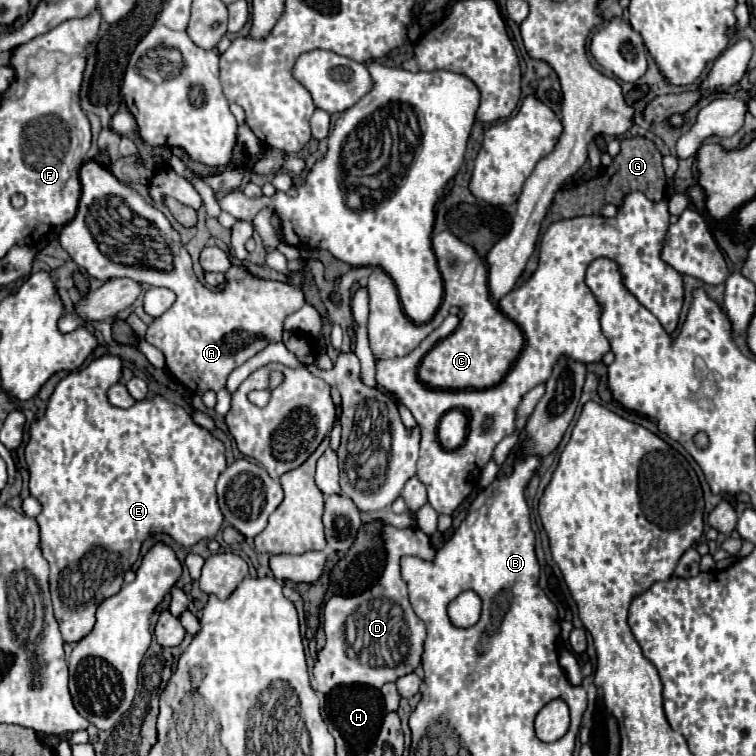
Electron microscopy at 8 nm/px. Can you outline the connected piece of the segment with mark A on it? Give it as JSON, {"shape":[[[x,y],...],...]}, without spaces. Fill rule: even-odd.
{"shape":[[[90,160],[80,170],[82,196],[78,204],[78,212],[70,224],[64,226],[60,234],[62,248],[70,254],[70,258],[78,264],[78,268],[86,270],[90,276],[98,280],[110,278],[130,278],[144,286],[166,286],[176,294],[176,302],[168,310],[166,316],[156,318],[146,332],[146,342],[160,348],[166,356],[168,372],[190,392],[202,396],[206,390],[220,390],[226,386],[226,378],[254,354],[264,350],[272,342],[282,340],[282,322],[288,314],[296,312],[304,306],[304,294],[300,288],[286,282],[272,282],[262,278],[252,278],[244,268],[232,266],[226,272],[226,284],[222,290],[204,288],[190,262],[190,254],[180,242],[180,234],[170,226],[168,218],[148,204],[132,186],[122,184],[110,170],[102,168],[98,162]]]}

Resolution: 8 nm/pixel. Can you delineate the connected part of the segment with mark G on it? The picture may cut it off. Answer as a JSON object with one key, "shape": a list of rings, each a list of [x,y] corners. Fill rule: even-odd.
{"shape":[[[626,138],[622,140],[622,150],[614,158],[612,166],[606,168],[606,174],[588,180],[572,190],[560,190],[554,196],[554,202],[542,220],[542,230],[546,230],[552,222],[558,218],[574,218],[574,216],[584,216],[584,214],[600,214],[602,206],[606,204],[622,204],[622,198],[626,192],[640,190],[642,194],[650,196],[652,200],[662,200],[664,198],[664,172],[662,172],[662,154],[658,152],[656,144],[646,138]]]}

